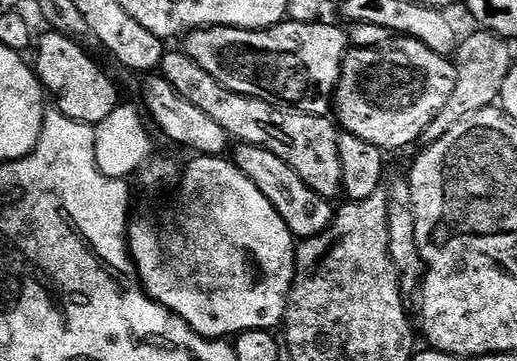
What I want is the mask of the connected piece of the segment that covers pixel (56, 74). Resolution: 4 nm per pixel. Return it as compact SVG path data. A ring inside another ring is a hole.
M46 30L37 41L38 64L36 71L42 87L46 89L49 99L56 103L57 111L64 113L76 122L100 126L112 110L120 103L118 88L110 81L110 76L81 48L75 37L65 32Z

